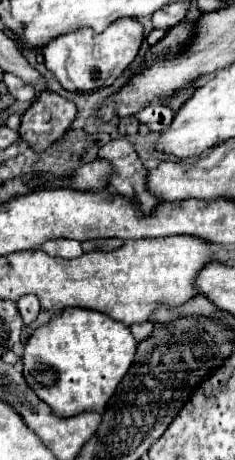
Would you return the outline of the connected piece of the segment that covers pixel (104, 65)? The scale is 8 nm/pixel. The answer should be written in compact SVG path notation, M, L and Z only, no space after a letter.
M118 19L104 33L94 33L92 29L78 29L66 33L44 45L40 51L44 55L46 69L58 79L58 83L72 93L90 93L102 87L110 87L136 59L140 45L144 41L144 27L138 19Z

